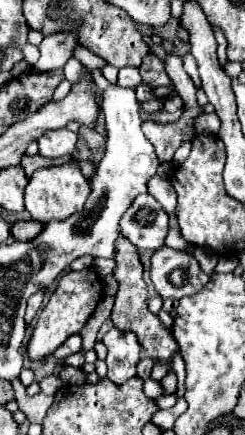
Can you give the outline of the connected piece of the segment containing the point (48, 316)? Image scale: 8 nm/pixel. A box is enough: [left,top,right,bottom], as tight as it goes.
[27,268,103,360]

